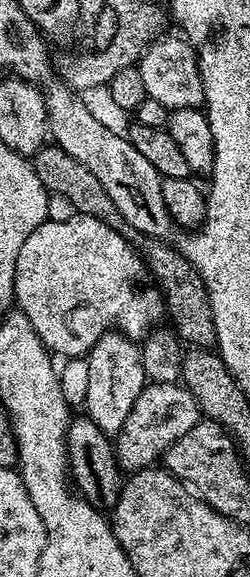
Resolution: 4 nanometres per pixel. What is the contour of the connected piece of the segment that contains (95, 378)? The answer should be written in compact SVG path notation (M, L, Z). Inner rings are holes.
M118 330L106 332L85 357L87 363L87 408L89 419L108 434L118 434L133 410L133 402L148 383L140 345Z

